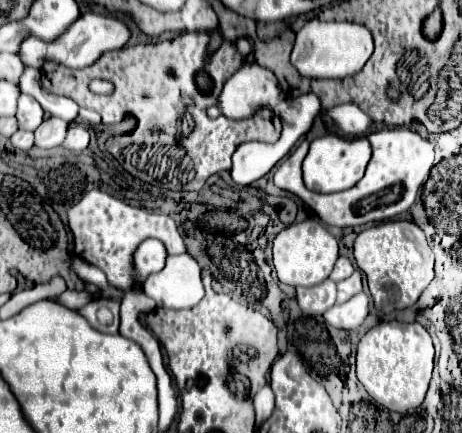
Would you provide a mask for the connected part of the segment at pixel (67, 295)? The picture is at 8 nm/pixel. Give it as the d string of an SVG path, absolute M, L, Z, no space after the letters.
M66 289L64 293L60 293L58 297L54 297L52 301L64 305L66 309L72 309L72 311L78 311L78 307L84 307L88 301L92 299L90 293L84 293L84 291L72 291L72 289Z

